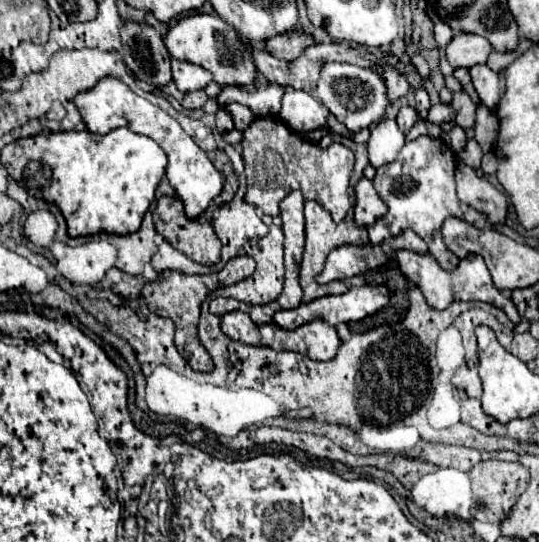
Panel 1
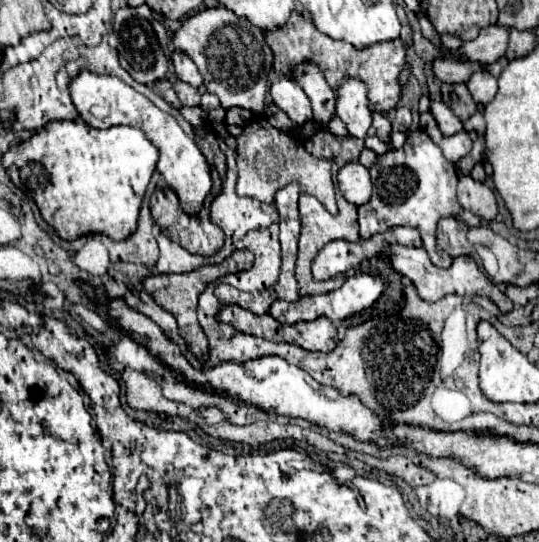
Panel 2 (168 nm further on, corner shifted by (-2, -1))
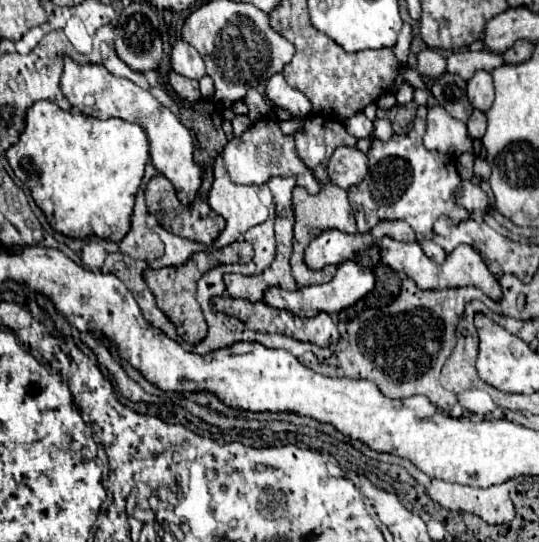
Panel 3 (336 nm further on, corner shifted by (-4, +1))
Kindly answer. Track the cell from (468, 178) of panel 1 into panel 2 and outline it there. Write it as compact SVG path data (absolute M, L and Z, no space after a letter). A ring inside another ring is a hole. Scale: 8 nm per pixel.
M471 176L459 178L457 200L465 210L471 210L485 220L493 220L497 216L495 194L483 182L475 182Z

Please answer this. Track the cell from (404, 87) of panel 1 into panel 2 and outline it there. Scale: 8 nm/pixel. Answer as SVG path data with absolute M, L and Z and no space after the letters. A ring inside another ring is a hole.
M297 10L291 12L291 18L275 28L265 32L265 40L275 52L275 60L321 60L321 70L331 86L331 90L337 96L337 88L347 80L347 78L359 78L361 82L367 84L367 100L369 106L377 112L387 112L393 110L401 98L401 88L397 84L399 72L405 66L405 48L401 40L395 42L383 42L365 50L357 50L349 46L347 42L339 42L329 38L327 34L319 34L319 30L313 26L313 22L299 14Z

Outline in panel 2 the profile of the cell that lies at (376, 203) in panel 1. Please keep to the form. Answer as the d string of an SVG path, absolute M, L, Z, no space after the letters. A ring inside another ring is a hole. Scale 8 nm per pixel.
M349 162L337 172L337 186L347 202L361 206L369 200L371 178L369 170L359 162Z

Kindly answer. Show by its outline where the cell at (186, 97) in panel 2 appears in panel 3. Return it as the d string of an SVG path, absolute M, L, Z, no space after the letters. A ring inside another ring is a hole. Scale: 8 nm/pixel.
M171 72L169 74L169 84L181 98L185 98L189 102L201 100L201 92L199 92L199 82L197 80L191 80L191 78L185 78L185 76L177 74L177 72Z

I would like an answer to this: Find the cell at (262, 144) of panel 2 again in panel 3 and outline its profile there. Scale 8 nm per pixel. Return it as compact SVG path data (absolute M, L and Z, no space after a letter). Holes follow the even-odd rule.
M273 118L259 120L251 128L247 128L247 132L233 138L223 150L223 160L225 160L225 168L231 176L231 180L235 184L261 186L261 184L267 184L267 180L273 176L293 176L293 178L297 178L297 184L303 186L309 194L319 194L319 190L321 190L321 182L317 180L317 176L297 156L293 136L283 134L279 124Z

